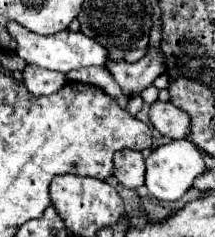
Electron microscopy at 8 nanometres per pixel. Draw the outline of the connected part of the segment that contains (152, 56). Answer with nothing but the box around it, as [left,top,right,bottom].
[106,46,166,96]

